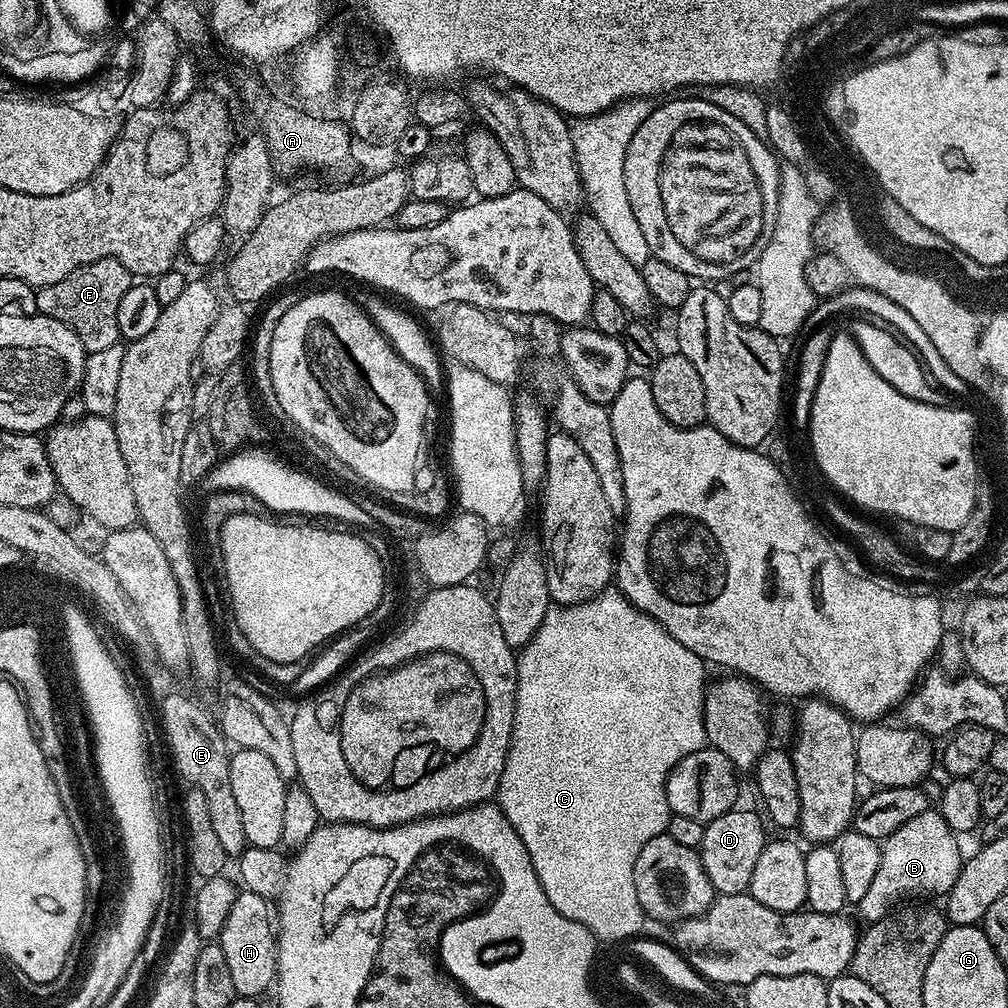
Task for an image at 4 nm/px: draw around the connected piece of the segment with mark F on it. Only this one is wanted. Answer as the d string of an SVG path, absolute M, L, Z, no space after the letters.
M104 256L93 264L83 264L81 268L74 269L70 274L62 278L62 282L54 282L45 288L36 289L36 311L39 315L49 316L74 330L82 342L85 353L105 350L107 347L114 346L120 339L118 330L118 302L122 302L122 294L130 290L134 282L132 273L122 266L113 256Z

